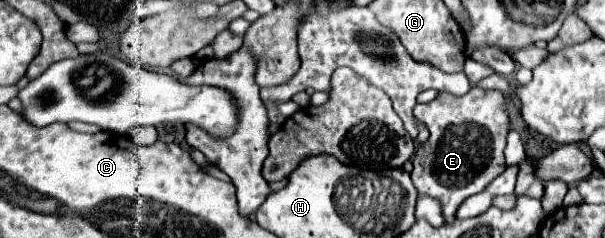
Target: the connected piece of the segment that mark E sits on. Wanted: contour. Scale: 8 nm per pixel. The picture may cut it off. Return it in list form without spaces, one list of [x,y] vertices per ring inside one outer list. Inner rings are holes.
[[[472,88],[460,98],[440,92],[434,102],[418,104],[414,116],[428,126],[430,136],[414,154],[412,182],[420,194],[438,198],[446,222],[452,222],[458,206],[468,196],[482,192],[500,172],[506,170],[504,148],[510,132],[508,100],[498,90],[482,88]]]

